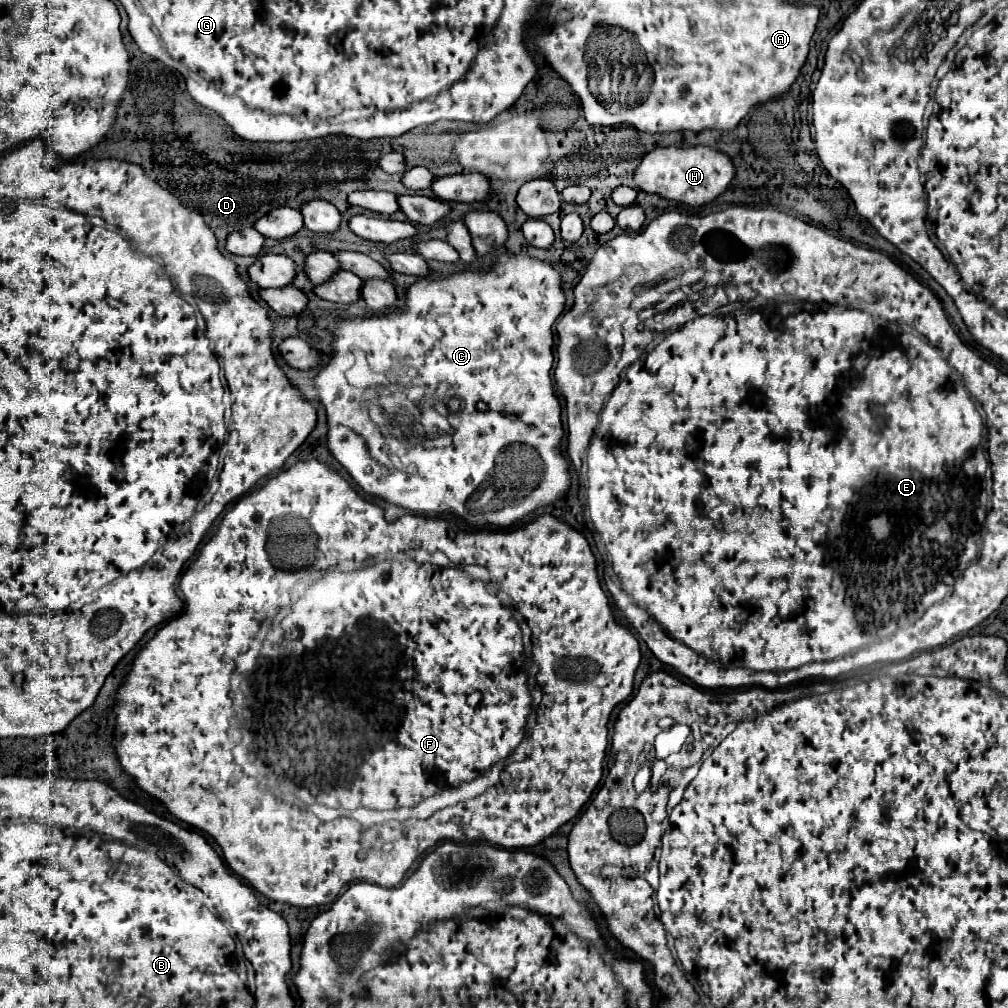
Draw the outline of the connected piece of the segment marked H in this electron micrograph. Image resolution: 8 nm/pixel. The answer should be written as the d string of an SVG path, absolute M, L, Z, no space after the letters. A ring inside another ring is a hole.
M693 146L693 148L655 148L649 152L639 168L635 170L635 182L641 190L659 194L669 200L685 202L687 206L701 206L705 202L715 200L723 194L731 180L735 168L729 156L707 148L707 146Z

